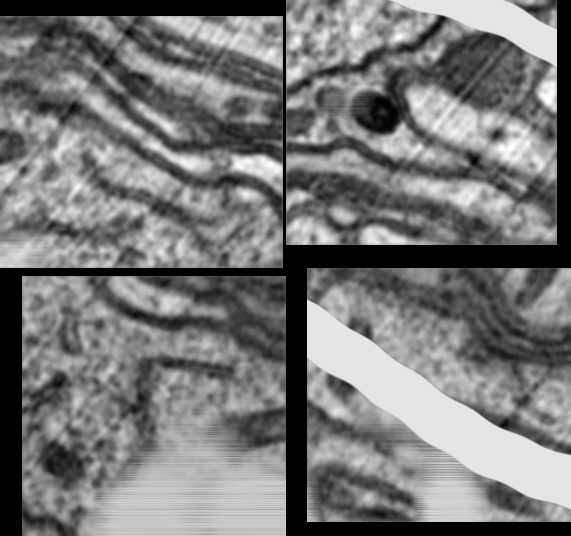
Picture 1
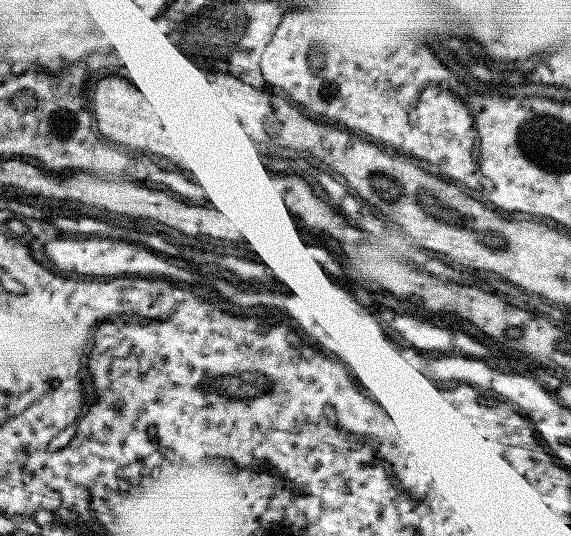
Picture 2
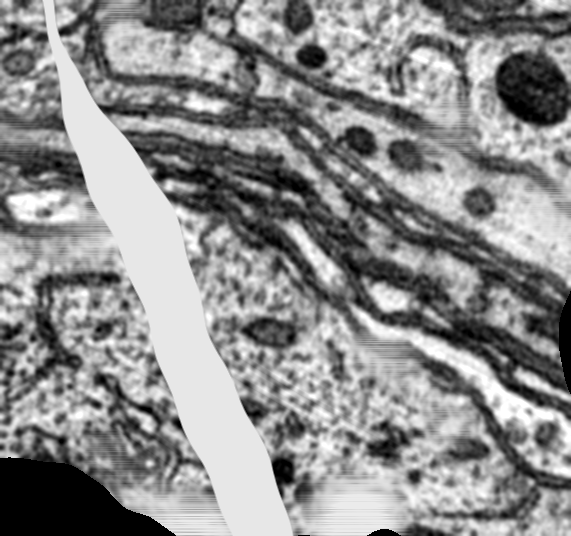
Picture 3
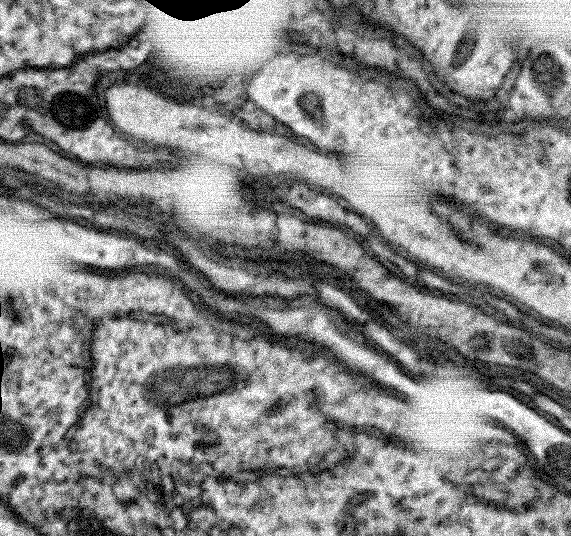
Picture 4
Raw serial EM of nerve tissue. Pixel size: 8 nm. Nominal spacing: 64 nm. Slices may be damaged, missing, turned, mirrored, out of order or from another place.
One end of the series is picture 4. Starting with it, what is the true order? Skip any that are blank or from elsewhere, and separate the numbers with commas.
4, 1, 2, 3

